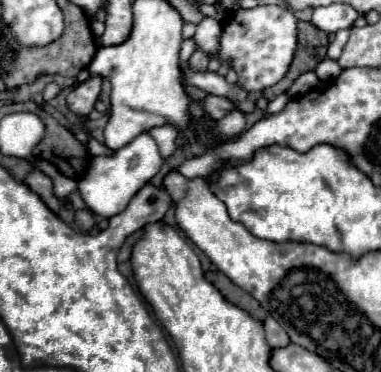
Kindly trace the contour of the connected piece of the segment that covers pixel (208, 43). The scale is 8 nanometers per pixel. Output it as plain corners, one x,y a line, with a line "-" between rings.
203,17
203,21
197,25
197,33
193,35
199,49
205,51
207,55
217,55
219,37
221,37
221,25
213,17

